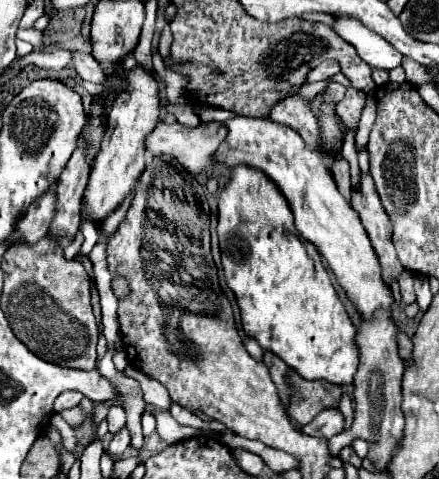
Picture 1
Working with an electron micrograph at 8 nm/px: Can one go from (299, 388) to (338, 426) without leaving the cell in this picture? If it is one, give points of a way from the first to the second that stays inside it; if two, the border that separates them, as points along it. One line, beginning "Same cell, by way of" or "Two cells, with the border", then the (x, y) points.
Two cells, with the border (301, 426), (307, 425), (308, 423), (310, 423), (310, 421), (313, 421), (314, 417), (318, 415), (320, 411), (333, 409), (334, 407), (338, 408)

